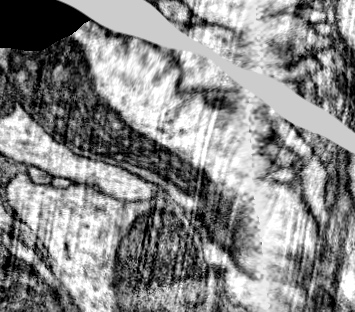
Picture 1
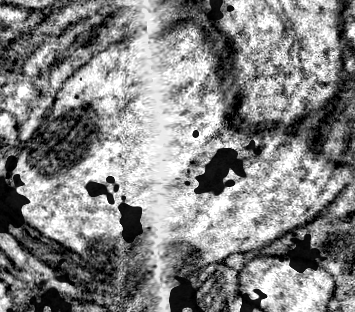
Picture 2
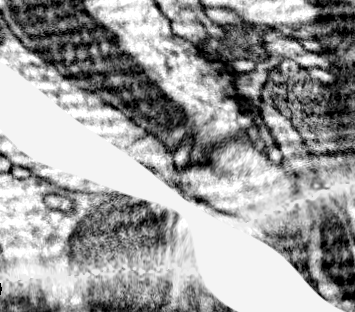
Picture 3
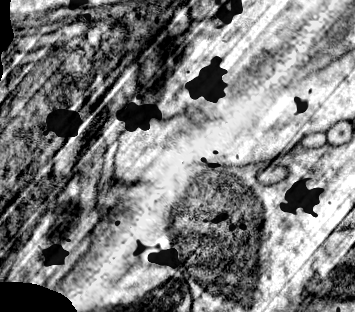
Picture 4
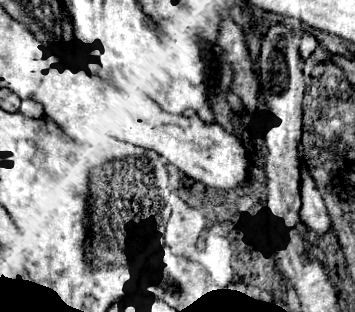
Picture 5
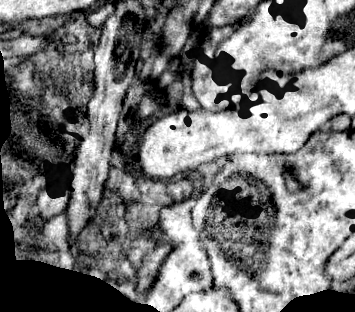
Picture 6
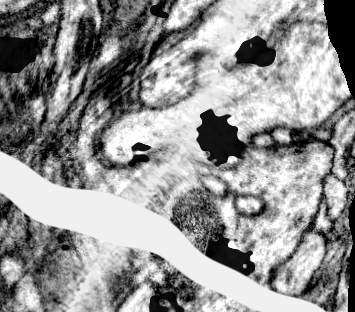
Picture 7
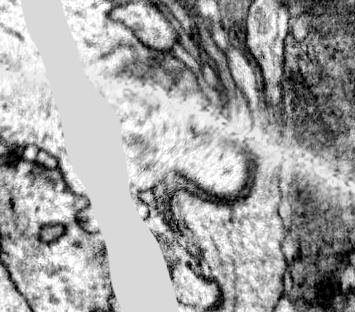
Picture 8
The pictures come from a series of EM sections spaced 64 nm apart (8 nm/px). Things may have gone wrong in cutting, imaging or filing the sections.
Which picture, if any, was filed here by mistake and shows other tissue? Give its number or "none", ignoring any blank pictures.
2

